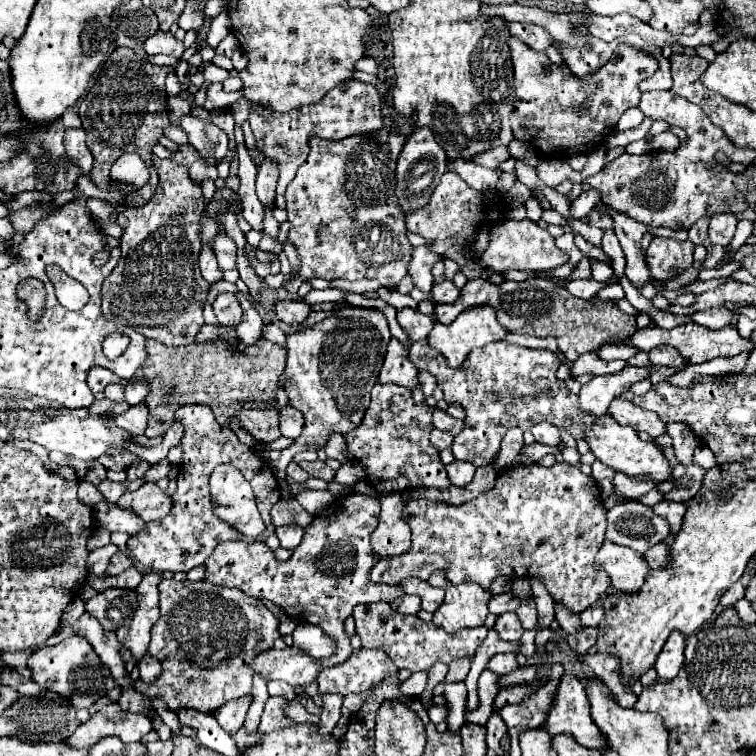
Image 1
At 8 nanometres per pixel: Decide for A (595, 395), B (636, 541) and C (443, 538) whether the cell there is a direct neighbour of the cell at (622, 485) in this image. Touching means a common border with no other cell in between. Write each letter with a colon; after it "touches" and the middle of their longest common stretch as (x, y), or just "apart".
A: apart
B: touches (619, 501)
C: touches (603, 503)

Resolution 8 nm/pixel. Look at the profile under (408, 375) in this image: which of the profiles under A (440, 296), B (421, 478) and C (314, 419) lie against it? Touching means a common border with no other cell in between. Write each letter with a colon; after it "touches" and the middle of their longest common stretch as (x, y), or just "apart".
A: apart
B: touches (395, 384)
C: touches (383, 359)

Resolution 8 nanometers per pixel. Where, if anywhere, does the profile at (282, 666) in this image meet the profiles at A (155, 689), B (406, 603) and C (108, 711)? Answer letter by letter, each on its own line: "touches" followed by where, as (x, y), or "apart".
A: touches (255, 657)
B: apart
C: apart

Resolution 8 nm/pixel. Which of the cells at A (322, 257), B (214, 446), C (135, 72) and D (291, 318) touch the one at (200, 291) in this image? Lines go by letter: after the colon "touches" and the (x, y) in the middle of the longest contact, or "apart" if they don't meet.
A: apart
B: apart
C: touches (155, 189)
D: apart

